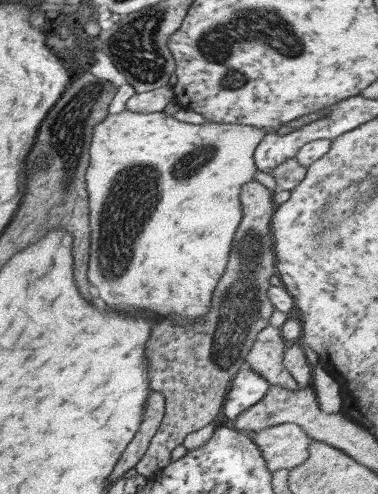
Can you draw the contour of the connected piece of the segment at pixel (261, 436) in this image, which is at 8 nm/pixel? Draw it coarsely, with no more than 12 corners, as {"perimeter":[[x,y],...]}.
{"perimeter":[[294,423],[248,436],[270,473],[302,465],[314,440]]}

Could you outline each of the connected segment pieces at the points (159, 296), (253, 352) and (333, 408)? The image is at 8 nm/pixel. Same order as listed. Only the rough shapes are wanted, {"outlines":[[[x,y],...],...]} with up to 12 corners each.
{"outlines":[[[93,128],[88,280],[200,319],[270,131]],[[278,327],[256,335],[246,365],[271,386],[299,390],[283,363],[289,344]],[[320,364],[312,366],[319,407],[343,406],[341,384]]]}

